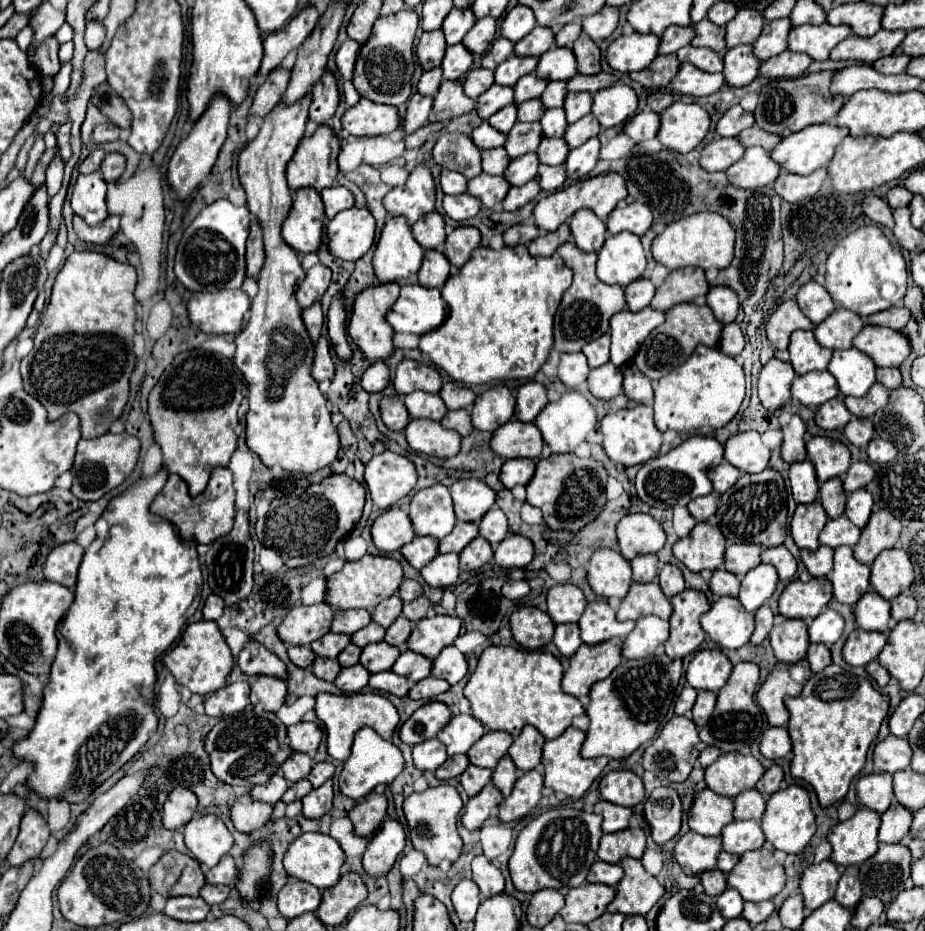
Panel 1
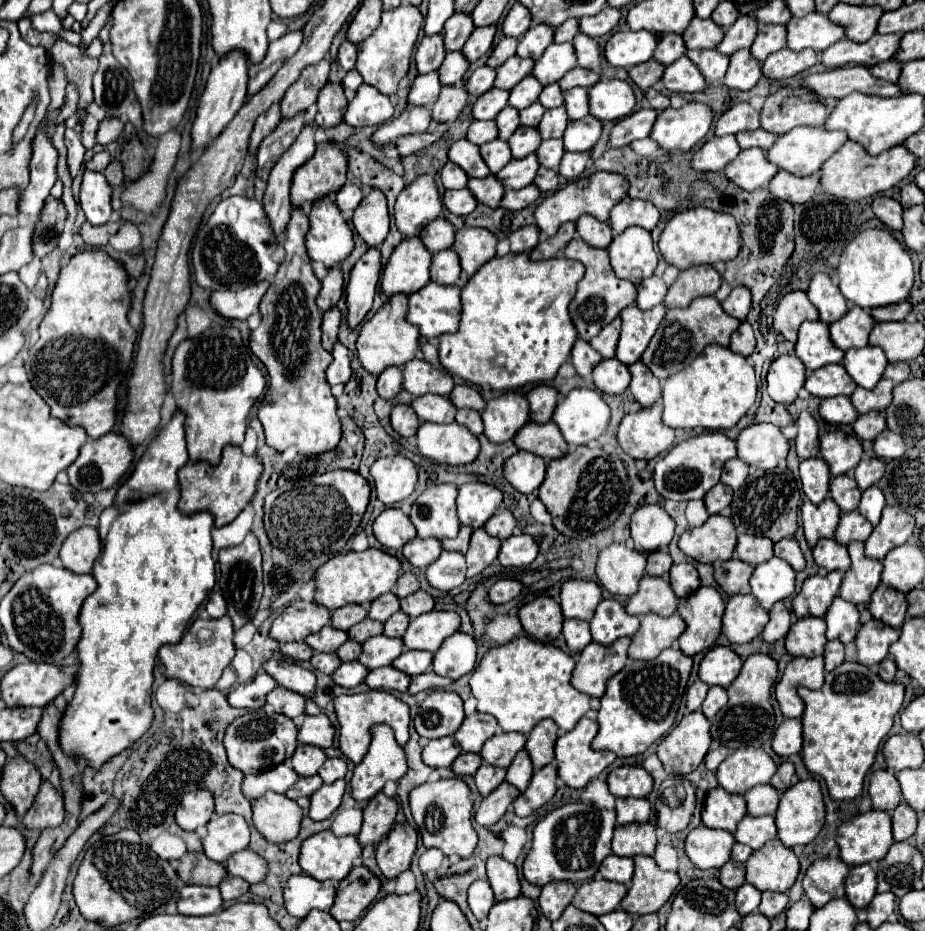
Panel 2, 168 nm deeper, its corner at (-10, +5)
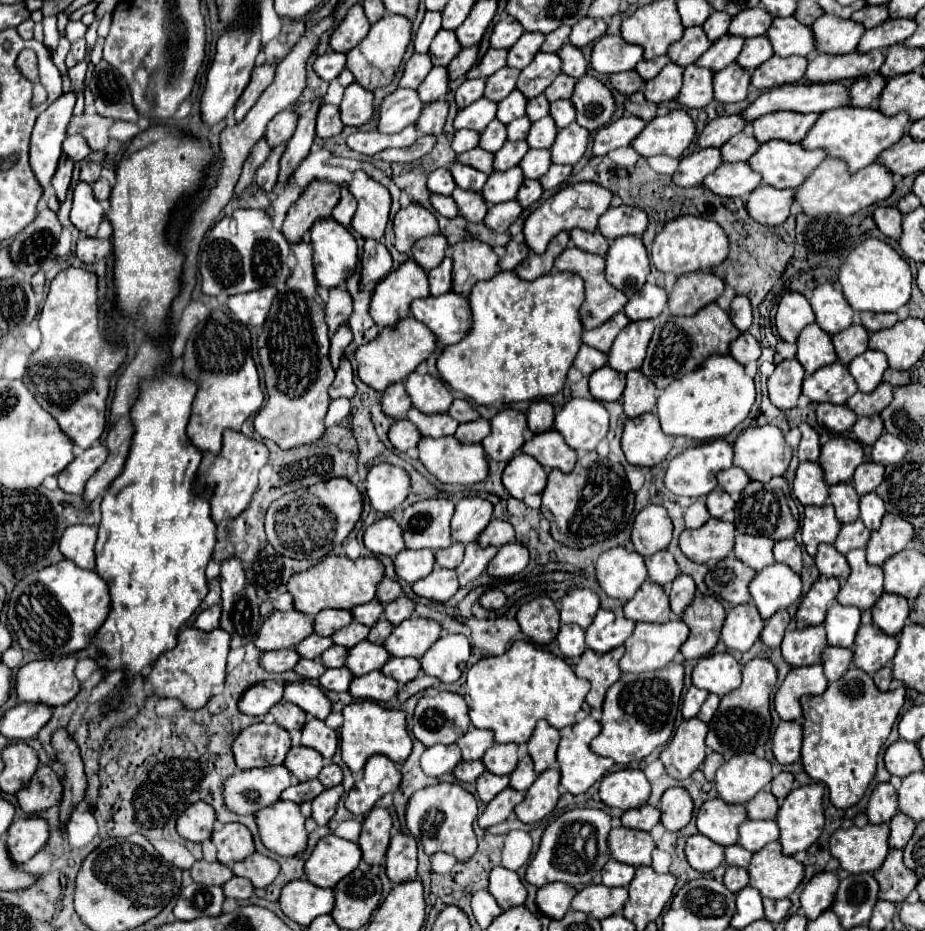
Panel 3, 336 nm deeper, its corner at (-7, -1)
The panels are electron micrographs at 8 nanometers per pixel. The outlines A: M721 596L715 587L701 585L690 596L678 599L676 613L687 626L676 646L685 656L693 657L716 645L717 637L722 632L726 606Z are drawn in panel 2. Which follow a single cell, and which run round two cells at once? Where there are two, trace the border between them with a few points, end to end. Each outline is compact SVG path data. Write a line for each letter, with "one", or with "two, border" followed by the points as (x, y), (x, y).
A: one

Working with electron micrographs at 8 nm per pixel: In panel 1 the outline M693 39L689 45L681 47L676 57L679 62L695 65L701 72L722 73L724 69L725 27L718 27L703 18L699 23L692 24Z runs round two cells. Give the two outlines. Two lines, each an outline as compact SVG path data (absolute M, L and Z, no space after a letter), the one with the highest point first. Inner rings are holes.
M703 18L699 23L692 24L694 30L693 39L691 39L691 46L711 49L716 51L719 56L724 56L726 53L725 45L725 27L718 27Z
M691 44L681 47L676 53L679 62L688 62L695 65L701 72L722 73L724 69L724 58L711 49L693 47Z

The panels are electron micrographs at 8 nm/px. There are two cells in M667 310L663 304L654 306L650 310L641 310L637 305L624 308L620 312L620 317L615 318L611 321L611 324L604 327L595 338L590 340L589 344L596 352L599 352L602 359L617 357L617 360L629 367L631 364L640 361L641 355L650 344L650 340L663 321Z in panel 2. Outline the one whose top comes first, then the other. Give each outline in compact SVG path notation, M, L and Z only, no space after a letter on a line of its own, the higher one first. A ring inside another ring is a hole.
M663 304L650 310L641 310L637 305L624 308L620 312L622 329L617 343L617 360L628 367L640 361L667 310Z
M621 317L615 318L611 324L604 327L595 338L590 340L589 344L596 352L599 352L602 359L611 359L616 357L617 343L622 329Z

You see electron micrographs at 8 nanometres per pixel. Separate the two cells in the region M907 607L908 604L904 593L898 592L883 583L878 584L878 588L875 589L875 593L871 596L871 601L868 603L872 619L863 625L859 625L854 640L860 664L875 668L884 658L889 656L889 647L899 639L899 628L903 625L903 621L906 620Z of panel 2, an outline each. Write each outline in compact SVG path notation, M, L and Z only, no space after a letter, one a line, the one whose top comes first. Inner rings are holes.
M883 583L878 584L868 603L872 619L880 620L893 628L900 628L903 625L907 607L906 595Z
M871 619L859 625L854 640L857 648L857 658L860 664L875 668L889 656L889 647L900 636L900 629L887 626L880 620Z

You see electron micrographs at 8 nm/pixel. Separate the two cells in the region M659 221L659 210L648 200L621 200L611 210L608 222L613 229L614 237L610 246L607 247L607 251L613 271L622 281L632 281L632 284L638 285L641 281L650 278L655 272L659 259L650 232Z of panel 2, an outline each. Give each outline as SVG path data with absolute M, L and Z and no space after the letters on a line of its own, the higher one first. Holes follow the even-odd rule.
M629 199L615 204L608 222L614 236L617 236L631 226L640 226L650 233L659 221L660 213L653 203L643 199Z
M640 226L626 228L613 237L607 251L613 271L622 281L638 285L655 272L659 259L651 237Z

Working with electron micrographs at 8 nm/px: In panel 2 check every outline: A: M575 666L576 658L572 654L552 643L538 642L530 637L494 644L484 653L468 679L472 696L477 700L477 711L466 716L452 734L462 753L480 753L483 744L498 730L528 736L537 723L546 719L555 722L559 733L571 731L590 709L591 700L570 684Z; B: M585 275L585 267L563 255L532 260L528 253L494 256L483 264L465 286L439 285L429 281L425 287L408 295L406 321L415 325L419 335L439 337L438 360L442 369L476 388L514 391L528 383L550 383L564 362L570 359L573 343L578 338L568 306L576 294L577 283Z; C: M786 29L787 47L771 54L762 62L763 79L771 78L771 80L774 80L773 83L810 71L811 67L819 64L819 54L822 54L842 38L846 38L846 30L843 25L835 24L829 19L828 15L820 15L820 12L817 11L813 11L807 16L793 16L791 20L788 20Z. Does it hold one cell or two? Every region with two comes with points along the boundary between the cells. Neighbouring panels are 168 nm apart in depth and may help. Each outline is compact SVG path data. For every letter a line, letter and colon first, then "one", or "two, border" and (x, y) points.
A: two, border (477, 711), (488, 713), (492, 716), (496, 720), (499, 729)
B: two, border (460, 288), (461, 311), (458, 327), (455, 331), (445, 332), (440, 337)
C: two, border (787, 47), (796, 50), (809, 47), (818, 54)

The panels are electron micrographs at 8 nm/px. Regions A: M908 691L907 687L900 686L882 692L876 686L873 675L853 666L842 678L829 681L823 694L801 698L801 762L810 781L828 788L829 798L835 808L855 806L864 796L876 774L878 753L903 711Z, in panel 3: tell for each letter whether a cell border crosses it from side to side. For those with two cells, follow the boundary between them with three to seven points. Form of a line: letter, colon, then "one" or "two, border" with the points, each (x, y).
A: one

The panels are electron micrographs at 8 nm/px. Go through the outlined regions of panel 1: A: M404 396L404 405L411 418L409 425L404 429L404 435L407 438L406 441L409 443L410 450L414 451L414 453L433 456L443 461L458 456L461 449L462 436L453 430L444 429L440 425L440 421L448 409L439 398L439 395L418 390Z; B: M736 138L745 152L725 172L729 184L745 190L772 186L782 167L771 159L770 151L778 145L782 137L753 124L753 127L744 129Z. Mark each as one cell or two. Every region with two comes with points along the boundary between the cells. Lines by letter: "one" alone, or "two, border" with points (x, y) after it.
A: two, border (411, 419), (420, 418), (439, 422)
B: two, border (745, 148), (758, 145), (769, 152)

